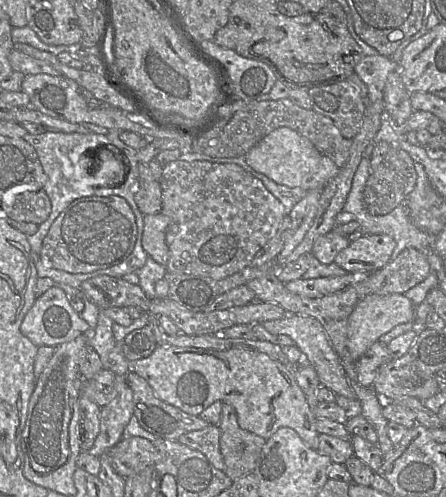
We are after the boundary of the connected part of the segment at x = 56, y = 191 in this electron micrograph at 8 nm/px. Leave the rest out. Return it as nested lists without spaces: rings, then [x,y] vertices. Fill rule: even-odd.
[[[73,123],[73,124],[83,124],[83,127],[86,128],[87,130],[85,130],[82,133],[44,132],[43,134],[40,134],[40,135],[31,135],[27,133],[23,138],[27,143],[29,143],[35,149],[38,155],[43,171],[47,176],[47,182],[45,183],[43,190],[45,191],[45,193],[47,194],[51,202],[51,213],[47,218],[47,220],[39,225],[38,230],[34,235],[26,236],[26,237],[28,239],[29,245],[32,250],[32,258],[34,260],[37,276],[39,278],[51,278],[55,282],[55,284],[66,284],[71,286],[74,289],[80,290],[81,284],[84,281],[93,277],[107,275],[110,277],[122,278],[126,274],[135,272],[136,270],[144,266],[147,260],[148,254],[145,252],[142,246],[142,236],[144,231],[143,214],[138,209],[138,206],[134,199],[134,195],[139,189],[139,177],[138,177],[139,161],[137,159],[138,150],[135,150],[127,146],[126,144],[124,144],[119,138],[120,131],[118,130],[108,130],[101,126],[90,124],[90,123]],[[101,147],[110,149],[110,152],[112,152],[113,154],[116,154],[116,156],[118,155],[117,157],[118,162],[122,163],[122,160],[123,160],[124,161],[123,163],[126,164],[125,171],[122,172],[121,177],[118,176],[118,174],[114,175],[108,180],[107,183],[105,183],[105,180],[99,179],[98,177],[97,160],[98,160],[98,153],[99,153],[98,150]],[[92,196],[95,196],[95,197],[119,196],[124,198],[128,202],[129,206],[131,207],[134,213],[135,221],[137,225],[137,239],[136,239],[136,244],[132,253],[128,256],[128,258],[125,261],[123,261],[118,265],[112,266],[107,269],[96,270],[93,272],[83,273],[83,274],[71,274],[62,270],[56,270],[53,268],[45,267],[40,260],[39,254],[42,247],[42,242],[46,237],[51,225],[56,220],[56,218],[61,214],[61,212],[65,210],[73,201],[83,197],[92,197]]]

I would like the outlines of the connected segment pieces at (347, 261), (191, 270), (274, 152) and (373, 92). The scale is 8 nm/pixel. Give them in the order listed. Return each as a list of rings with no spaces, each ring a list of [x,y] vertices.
[[[366,234],[341,250],[334,263],[347,272],[374,272],[383,268],[396,247],[395,240],[386,234]]]
[[[178,159],[163,167],[160,186],[162,189],[161,213],[170,219],[170,224],[166,231],[166,244],[169,249],[169,260],[167,262],[166,269],[171,273],[198,275],[209,277],[214,280],[222,280],[231,276],[250,265],[250,262],[256,253],[276,234],[284,218],[282,203],[266,189],[261,180],[251,175],[238,164],[214,163],[200,160],[189,162]]]
[[[280,127],[262,138],[244,155],[247,164],[275,183],[304,190],[322,189],[339,172],[327,156],[321,154],[311,141],[288,127]]]
[[[382,55],[364,56],[355,66],[354,72],[368,88],[367,103],[383,99],[384,86],[388,75],[398,69],[397,62],[392,57]]]

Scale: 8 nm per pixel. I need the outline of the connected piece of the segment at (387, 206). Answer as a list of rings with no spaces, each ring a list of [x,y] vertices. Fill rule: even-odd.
[[[391,146],[366,181],[362,196],[365,209],[372,215],[390,213],[414,190],[416,181],[410,155],[398,146]]]

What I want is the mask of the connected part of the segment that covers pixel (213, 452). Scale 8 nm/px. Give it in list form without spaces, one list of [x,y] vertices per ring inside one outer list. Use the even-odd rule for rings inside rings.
[[[210,424],[201,430],[185,433],[178,438],[178,442],[204,454],[218,470],[225,470],[225,463],[220,452],[220,429],[218,425]]]

